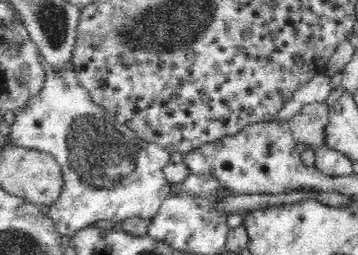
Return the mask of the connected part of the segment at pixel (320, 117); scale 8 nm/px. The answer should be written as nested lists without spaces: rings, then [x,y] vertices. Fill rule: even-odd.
[[[327,101],[313,102],[300,109],[289,121],[291,133],[298,144],[324,145],[324,131],[328,120]]]

